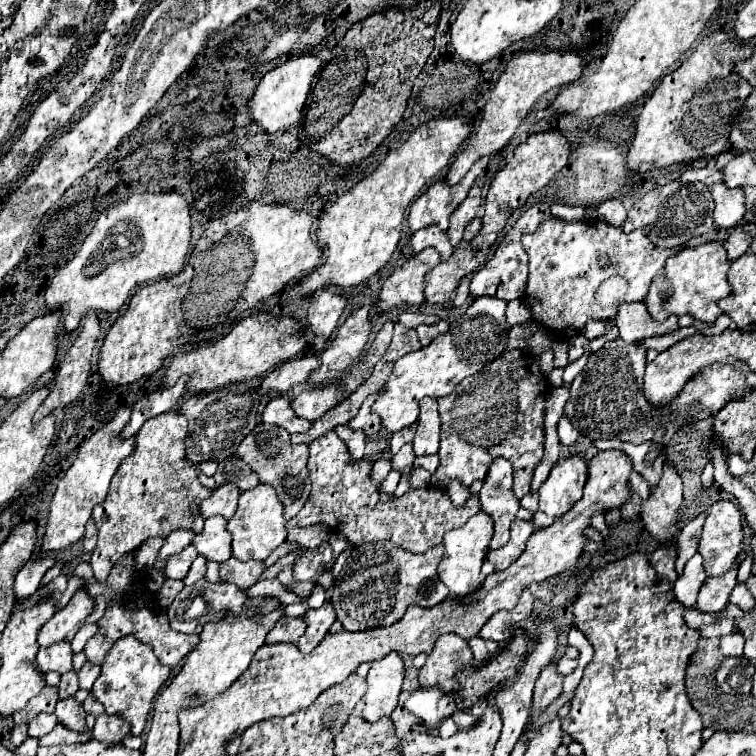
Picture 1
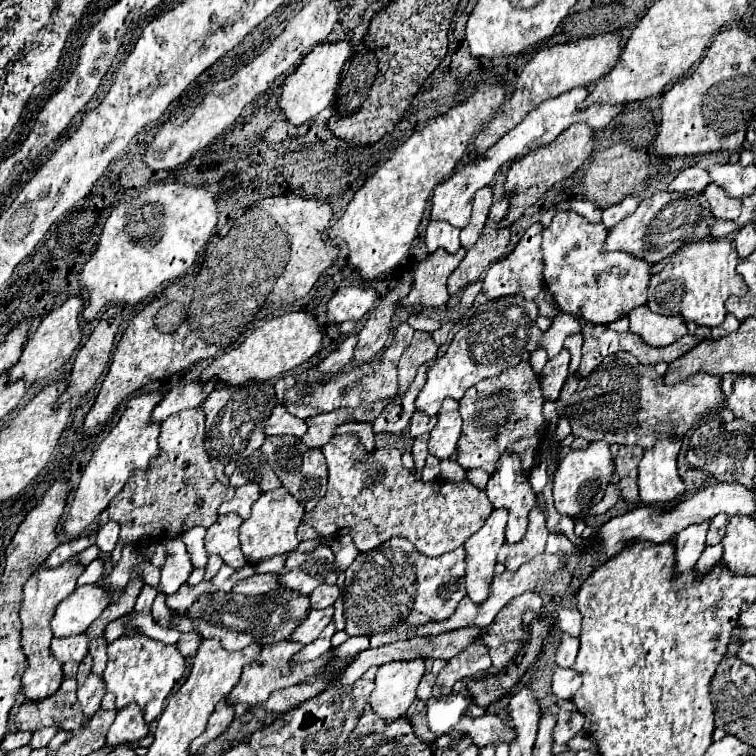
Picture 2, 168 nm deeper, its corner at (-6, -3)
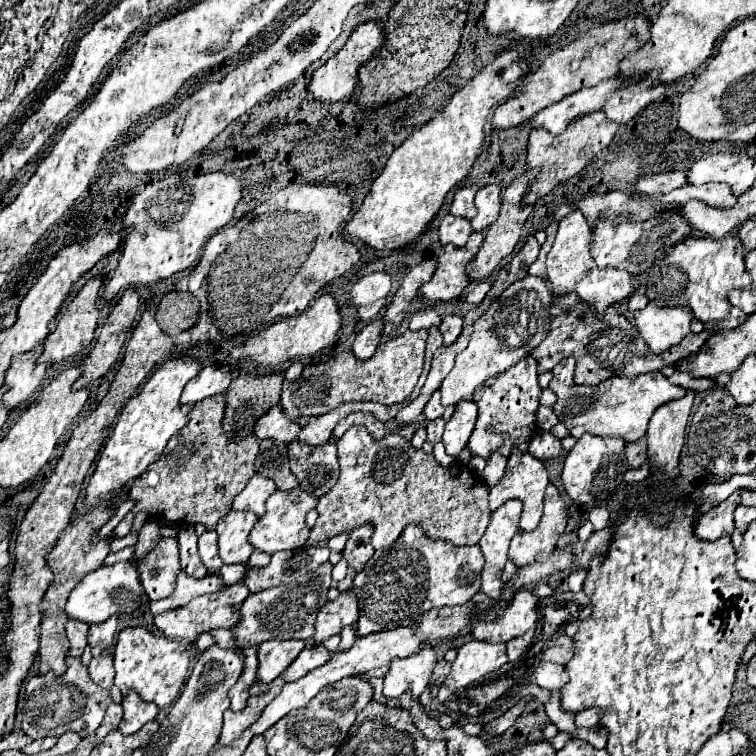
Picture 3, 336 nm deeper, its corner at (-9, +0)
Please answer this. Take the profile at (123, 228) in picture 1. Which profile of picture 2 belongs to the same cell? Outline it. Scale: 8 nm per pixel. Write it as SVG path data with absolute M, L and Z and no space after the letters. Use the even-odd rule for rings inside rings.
M164 183L146 189L130 205L116 207L104 223L92 257L82 265L78 283L86 293L84 319L94 321L108 305L136 305L154 289L186 275L214 233L218 209L204 187Z

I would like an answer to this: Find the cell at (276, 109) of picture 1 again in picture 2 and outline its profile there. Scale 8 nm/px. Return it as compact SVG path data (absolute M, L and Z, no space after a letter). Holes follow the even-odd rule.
M338 41L338 43L322 43L312 49L302 63L284 79L280 85L280 99L278 99L278 109L284 113L286 121L292 125L302 125L308 119L316 117L322 109L334 103L336 99L336 89L338 89L338 79L342 73L342 67L346 59L350 57L350 43Z

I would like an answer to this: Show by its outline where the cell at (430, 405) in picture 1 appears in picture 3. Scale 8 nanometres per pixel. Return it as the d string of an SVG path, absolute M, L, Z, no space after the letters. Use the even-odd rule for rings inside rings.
M457 402L455 414L449 418L443 434L443 444L447 448L447 454L457 458L461 450L467 446L467 440L475 428L477 422L477 406L475 402Z

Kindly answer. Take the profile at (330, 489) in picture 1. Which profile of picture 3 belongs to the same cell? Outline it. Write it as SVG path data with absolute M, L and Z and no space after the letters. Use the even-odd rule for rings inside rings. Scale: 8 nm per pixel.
M351 426L343 434L343 438L337 442L337 454L341 474L329 494L325 494L317 504L319 520L311 530L311 544L327 542L337 534L351 532L363 524L371 524L375 528L371 544L377 550L391 546L407 524L419 524L429 538L447 540L455 546L477 544L485 534L491 518L491 512L487 508L489 488L483 486L483 478L477 476L471 468L463 464L451 464L449 468L445 468L433 458L433 454L425 454L421 448L413 448L411 442L405 440L401 434L389 434L381 440L375 440L363 426Z

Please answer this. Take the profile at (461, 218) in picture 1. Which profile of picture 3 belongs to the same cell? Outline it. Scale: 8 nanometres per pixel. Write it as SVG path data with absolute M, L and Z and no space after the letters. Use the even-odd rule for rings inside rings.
M489 184L477 190L475 196L475 206L477 206L477 218L471 220L471 226L475 232L487 230L499 216L499 206L501 206L501 188L497 184Z

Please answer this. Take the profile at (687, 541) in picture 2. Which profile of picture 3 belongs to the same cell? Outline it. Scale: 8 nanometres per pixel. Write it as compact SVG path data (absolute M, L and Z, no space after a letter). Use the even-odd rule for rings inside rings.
M735 490L725 502L721 502L717 508L705 512L699 516L695 524L695 534L701 540L717 540L725 534L731 534L735 530L733 512L739 506L739 490Z

